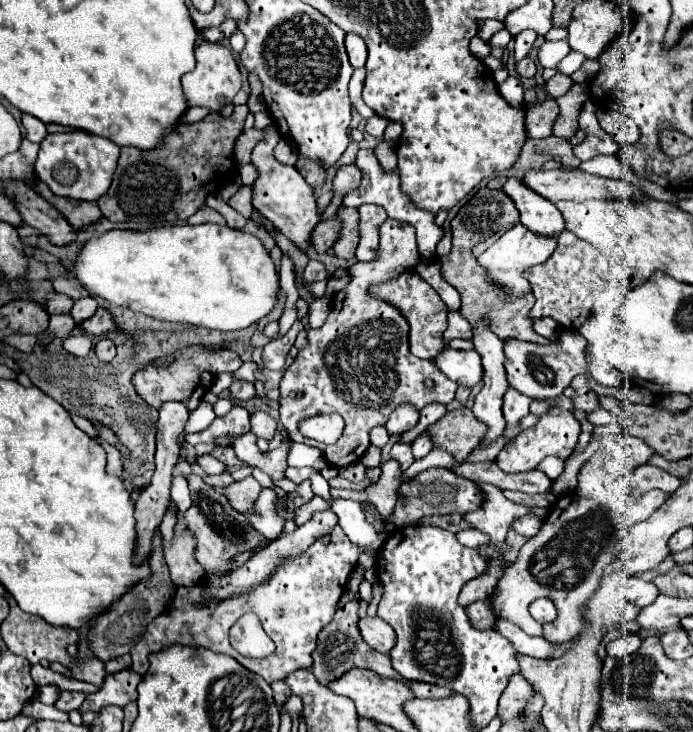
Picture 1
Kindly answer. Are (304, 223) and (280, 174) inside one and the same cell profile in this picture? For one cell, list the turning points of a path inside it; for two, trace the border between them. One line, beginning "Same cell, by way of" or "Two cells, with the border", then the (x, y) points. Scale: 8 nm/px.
Same cell, by way of (291, 200)

